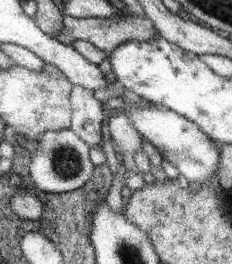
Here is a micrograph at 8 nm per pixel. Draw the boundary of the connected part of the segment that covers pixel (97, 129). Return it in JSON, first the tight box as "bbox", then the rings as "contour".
{"bbox":[70,84,104,148],"contour":[[[75,84],[72,86],[70,96],[72,106],[70,130],[90,148],[101,146],[103,140],[101,136],[104,117],[102,102],[95,99],[93,93],[93,90]]]}

